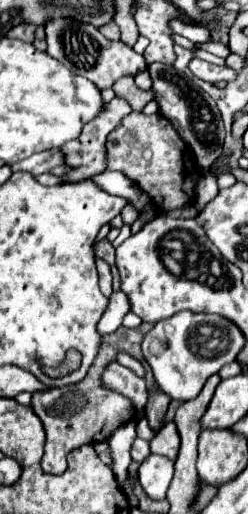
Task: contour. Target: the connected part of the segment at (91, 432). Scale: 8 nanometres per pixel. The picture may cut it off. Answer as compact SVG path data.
M142 322L138 328L120 326L116 332L102 336L102 346L98 350L96 362L90 366L86 378L80 380L78 384L74 384L74 388L80 394L64 392L64 388L48 388L48 390L44 390L44 394L32 394L32 408L46 428L46 448L44 448L44 456L42 456L44 472L62 474L66 470L66 454L70 450L74 450L82 444L88 444L88 442L108 440L118 426L122 426L124 422L128 422L136 416L136 410L134 410L132 402L128 402L126 396L100 386L100 376L102 376L104 366L108 362L116 360L118 350L124 350L124 352L132 354L134 358L142 360L140 342L150 328L152 328L152 324Z

